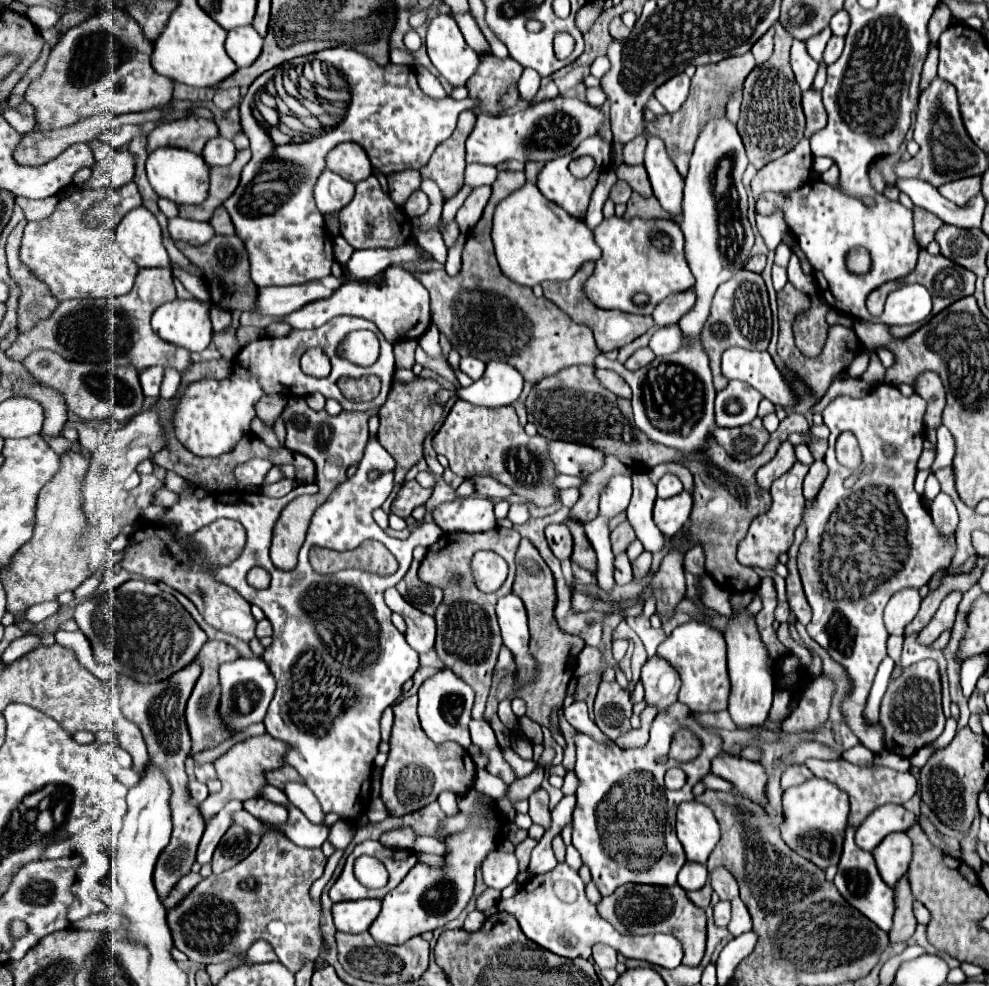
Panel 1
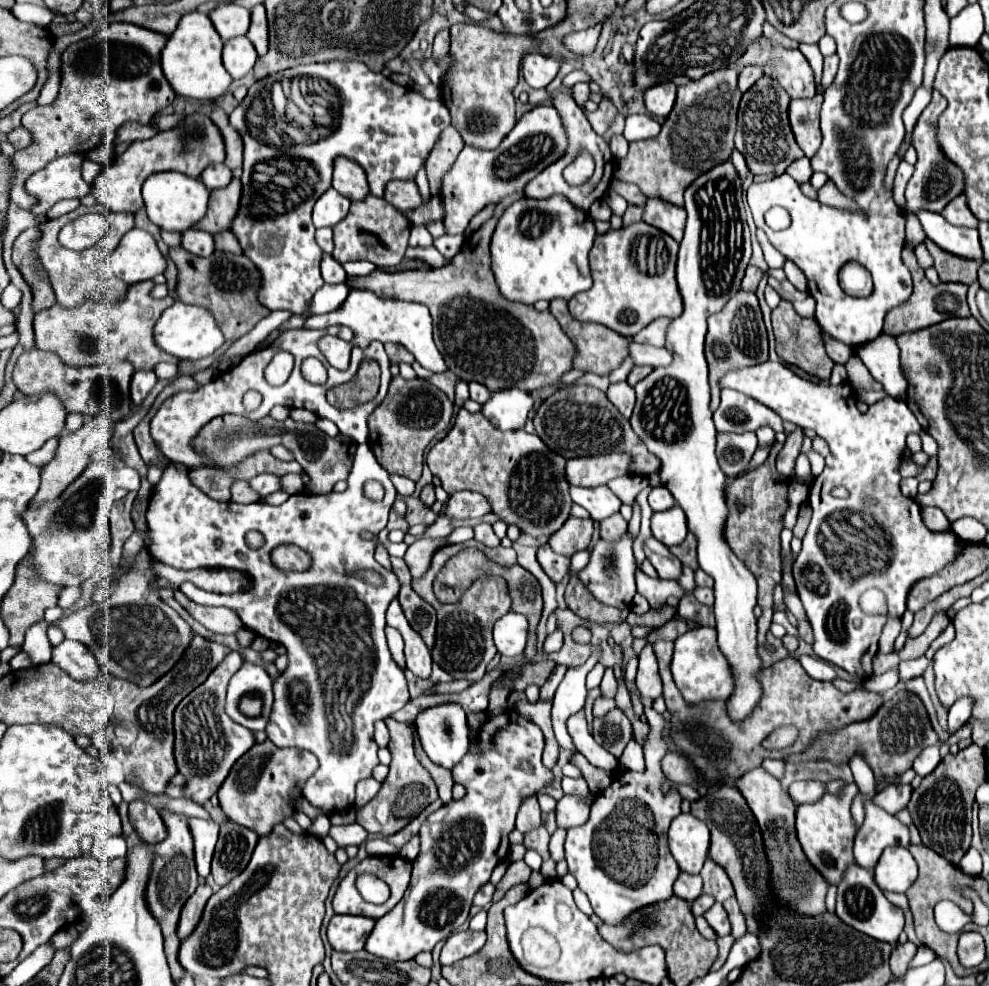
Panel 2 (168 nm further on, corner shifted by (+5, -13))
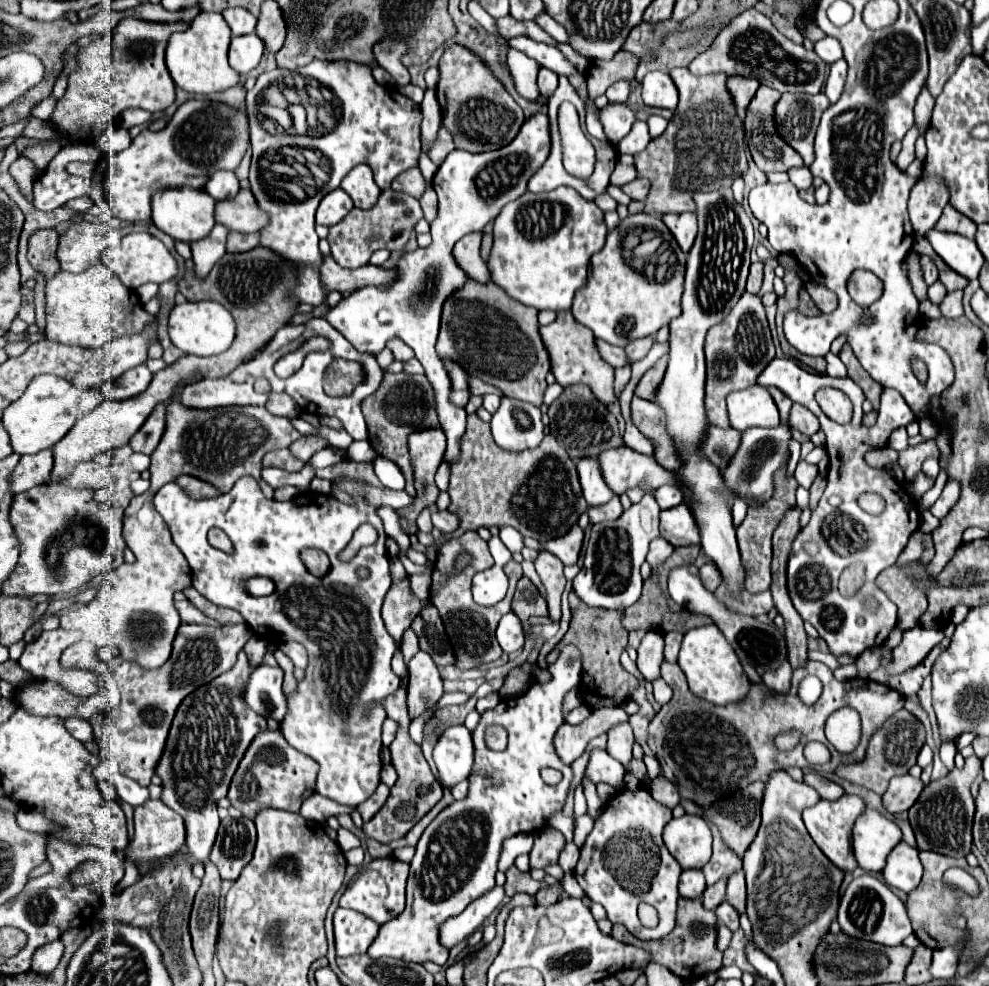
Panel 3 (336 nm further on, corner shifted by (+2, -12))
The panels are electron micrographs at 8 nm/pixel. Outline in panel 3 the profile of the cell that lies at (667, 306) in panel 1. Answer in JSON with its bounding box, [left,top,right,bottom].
[626,336,656,364]

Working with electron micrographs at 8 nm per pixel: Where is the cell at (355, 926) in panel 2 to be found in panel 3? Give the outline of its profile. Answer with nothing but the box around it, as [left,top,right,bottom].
[334,908,378,956]

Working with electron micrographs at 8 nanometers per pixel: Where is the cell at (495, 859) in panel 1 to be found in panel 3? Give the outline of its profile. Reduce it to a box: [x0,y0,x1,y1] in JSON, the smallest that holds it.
[440,886,504,948]

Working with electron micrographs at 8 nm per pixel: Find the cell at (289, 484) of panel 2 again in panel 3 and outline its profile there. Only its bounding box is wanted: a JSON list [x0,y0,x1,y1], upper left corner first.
[310,446,344,470]

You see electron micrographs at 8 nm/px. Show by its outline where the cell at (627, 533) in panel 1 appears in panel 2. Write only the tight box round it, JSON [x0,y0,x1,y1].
[599,513,627,539]

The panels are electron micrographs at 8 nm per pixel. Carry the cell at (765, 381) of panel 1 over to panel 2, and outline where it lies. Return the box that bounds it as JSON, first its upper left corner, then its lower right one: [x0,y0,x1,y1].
[721,361,959,681]

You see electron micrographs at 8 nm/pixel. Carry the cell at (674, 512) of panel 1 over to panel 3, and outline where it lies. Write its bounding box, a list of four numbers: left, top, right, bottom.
[660,504,698,546]

